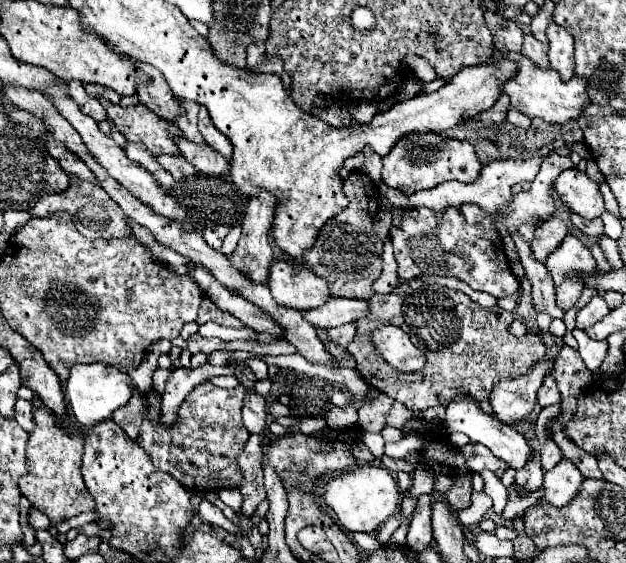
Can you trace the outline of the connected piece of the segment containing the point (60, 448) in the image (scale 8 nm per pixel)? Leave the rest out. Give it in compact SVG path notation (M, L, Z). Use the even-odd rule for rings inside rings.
M35 408L33 422L35 422L35 428L27 444L29 472L19 480L21 494L31 502L33 508L43 512L53 524L59 524L81 512L93 510L95 502L81 478L83 436L73 428L61 428L57 424L57 418L47 408Z

